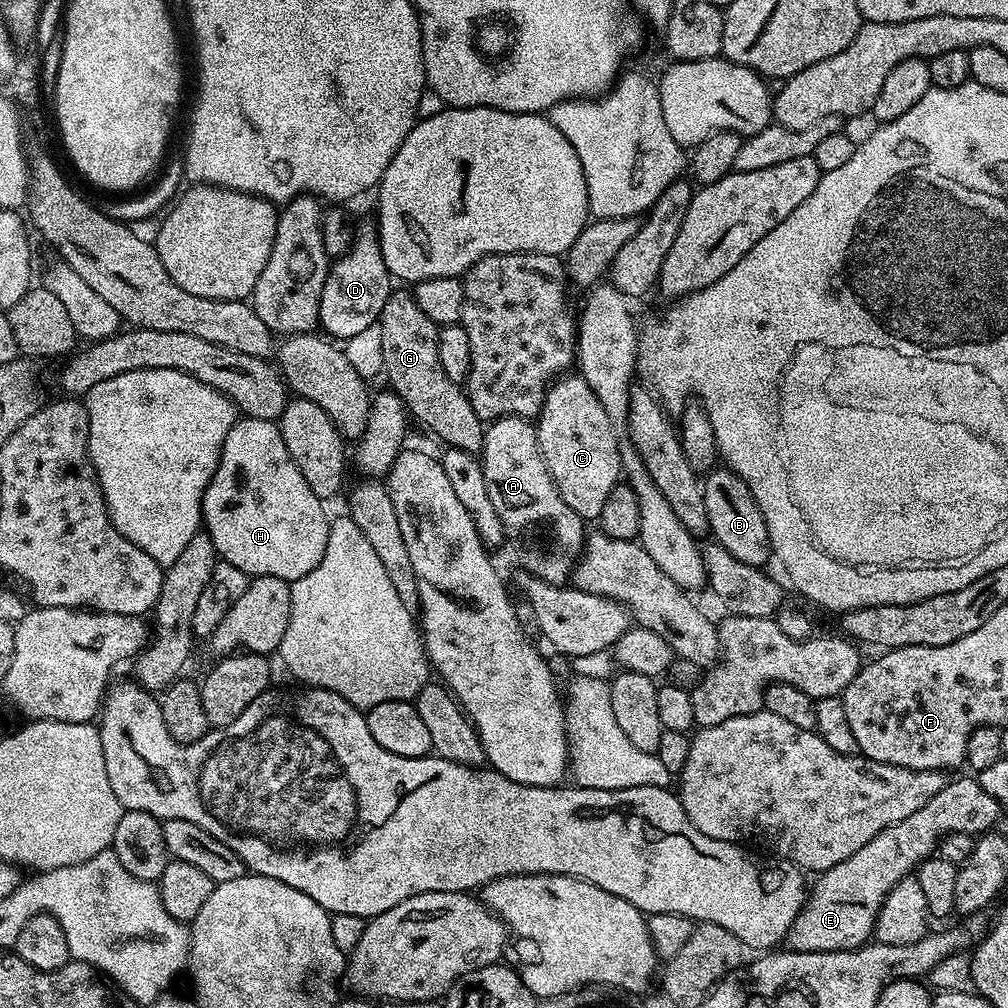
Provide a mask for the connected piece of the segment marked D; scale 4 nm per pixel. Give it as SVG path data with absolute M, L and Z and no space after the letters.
M364 224L360 229L355 229L354 236L348 253L329 267L320 299L319 327L324 327L323 331L329 337L340 342L377 323L386 298L394 290L393 277L388 275L388 267L382 258L377 229Z

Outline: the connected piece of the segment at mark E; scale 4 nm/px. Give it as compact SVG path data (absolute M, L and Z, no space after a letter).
M968 776L961 780L949 779L922 810L914 810L910 818L886 826L886 830L870 838L862 850L850 854L846 862L838 862L838 866L819 873L815 877L816 885L813 888L811 885L807 893L804 907L790 926L787 947L794 952L837 952L869 943L890 892L937 851L945 836L952 832L983 834L995 829L1002 815L998 798L988 794L979 779Z

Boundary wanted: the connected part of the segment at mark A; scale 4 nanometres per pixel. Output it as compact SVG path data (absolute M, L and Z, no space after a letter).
M500 416L484 430L484 449L478 454L486 474L486 490L509 537L520 543L523 571L551 584L567 585L584 548L586 521L558 494L540 453L536 426L522 416Z

